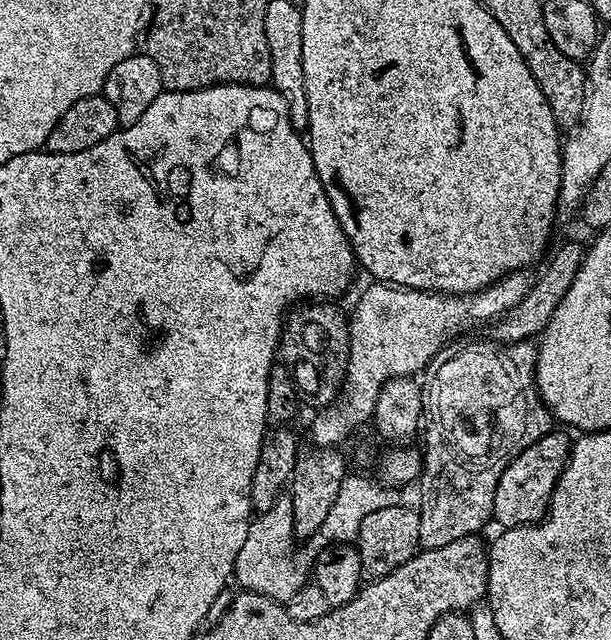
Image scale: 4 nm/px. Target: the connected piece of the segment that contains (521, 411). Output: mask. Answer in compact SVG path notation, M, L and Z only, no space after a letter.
M531 340L471 342L464 350L449 355L447 359L444 357L430 371L431 379L425 382L423 396L423 446L421 473L417 479L419 498L427 502L427 507L418 511L419 545L422 549L441 548L445 544L453 544L453 540L458 538L478 535L479 529L487 521L492 521L493 496L497 492L501 472L505 472L507 465L518 454L525 452L529 444L541 440L541 436L553 429L551 411L541 400L539 389L535 386L536 349L536 343Z

